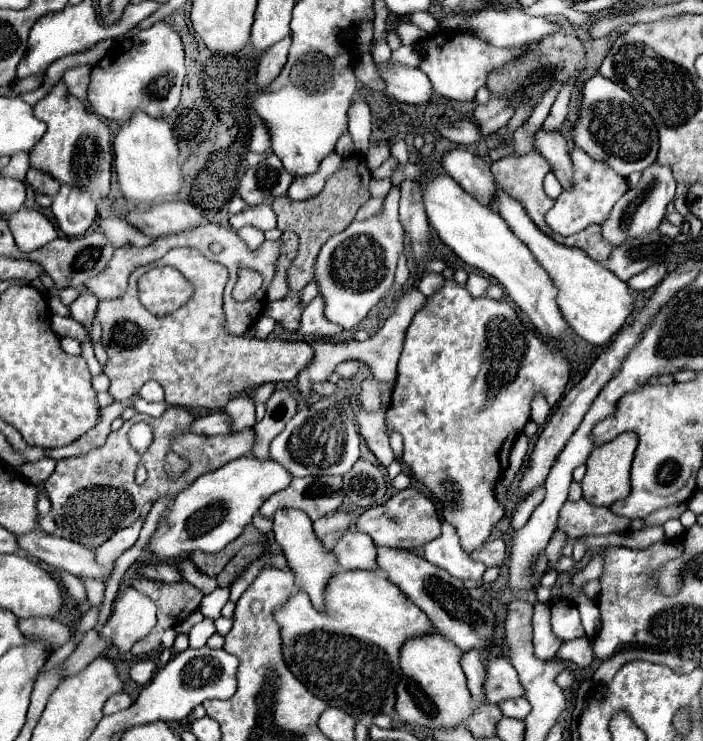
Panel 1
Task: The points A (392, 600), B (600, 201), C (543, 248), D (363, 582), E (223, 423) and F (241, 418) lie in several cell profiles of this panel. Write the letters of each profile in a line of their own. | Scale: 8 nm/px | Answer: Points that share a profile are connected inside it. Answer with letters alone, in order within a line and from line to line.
A D
B
C
E
F

